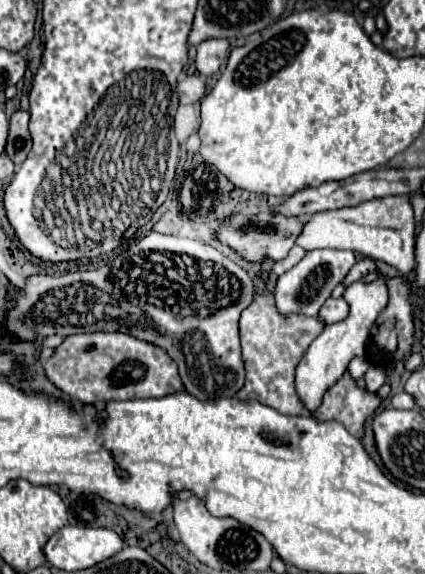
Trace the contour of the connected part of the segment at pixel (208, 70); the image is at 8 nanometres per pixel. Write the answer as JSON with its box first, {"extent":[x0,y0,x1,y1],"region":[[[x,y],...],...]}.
{"extent":[197,39,229,77],"region":[[[207,39],[197,47],[197,71],[205,77],[215,75],[225,63],[227,63],[227,53],[229,51],[229,41],[227,39]]]}

